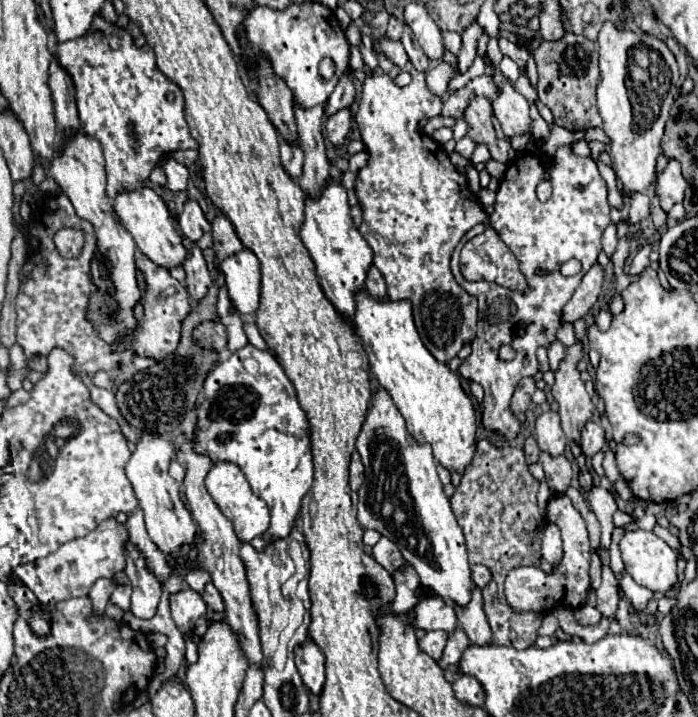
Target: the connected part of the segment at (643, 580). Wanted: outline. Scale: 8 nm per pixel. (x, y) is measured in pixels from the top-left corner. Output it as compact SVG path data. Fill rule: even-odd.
M647 530L627 532L623 536L623 540L619 542L619 550L621 550L623 562L625 562L625 572L639 586L645 586L653 592L665 592L667 588L671 588L677 582L677 554L665 540L661 540L653 532L647 532Z

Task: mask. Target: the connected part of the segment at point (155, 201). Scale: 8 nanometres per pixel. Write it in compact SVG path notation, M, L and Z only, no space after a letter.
M139 186L135 190L121 190L115 198L115 212L117 212L121 224L127 228L127 232L133 236L139 250L149 260L153 260L165 268L181 266L185 262L185 246L183 246L181 232L169 212L167 204L153 188Z

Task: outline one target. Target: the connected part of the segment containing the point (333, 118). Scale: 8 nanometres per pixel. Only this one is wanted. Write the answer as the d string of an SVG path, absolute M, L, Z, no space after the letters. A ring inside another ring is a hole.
M341 108L339 112L331 114L331 116L327 118L325 128L327 128L329 140L331 140L335 146L343 144L343 140L347 138L347 134L349 134L349 130L351 130L351 112L349 112L349 108Z

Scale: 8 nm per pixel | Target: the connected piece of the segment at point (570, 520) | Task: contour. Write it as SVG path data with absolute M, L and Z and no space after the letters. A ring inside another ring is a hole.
M557 494L549 500L547 520L557 524L559 530L561 530L563 558L559 560L557 566L551 568L549 574L539 570L539 568L531 568L531 566L513 568L507 574L505 598L507 598L509 606L515 612L543 612L543 614L549 614L559 606L567 606L567 608L575 610L575 608L581 608L587 600L587 592L589 592L591 582L589 582L589 538L587 538L585 520L573 508L571 500L565 494Z

